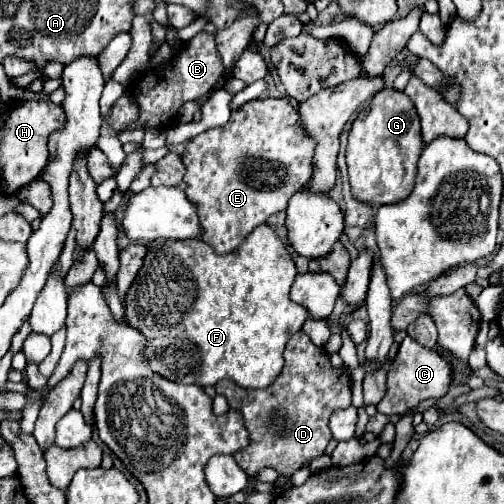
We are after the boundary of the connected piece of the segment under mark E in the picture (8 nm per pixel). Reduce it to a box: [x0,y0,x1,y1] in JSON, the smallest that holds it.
[183,98,315,254]

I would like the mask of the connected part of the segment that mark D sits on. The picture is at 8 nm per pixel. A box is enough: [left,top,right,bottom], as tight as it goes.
[215,330,351,478]

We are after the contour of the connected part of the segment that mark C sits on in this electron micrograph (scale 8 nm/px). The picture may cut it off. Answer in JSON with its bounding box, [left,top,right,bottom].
[377,338,451,414]

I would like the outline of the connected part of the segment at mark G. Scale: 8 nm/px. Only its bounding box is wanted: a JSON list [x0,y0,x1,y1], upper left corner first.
[347,88,423,206]

